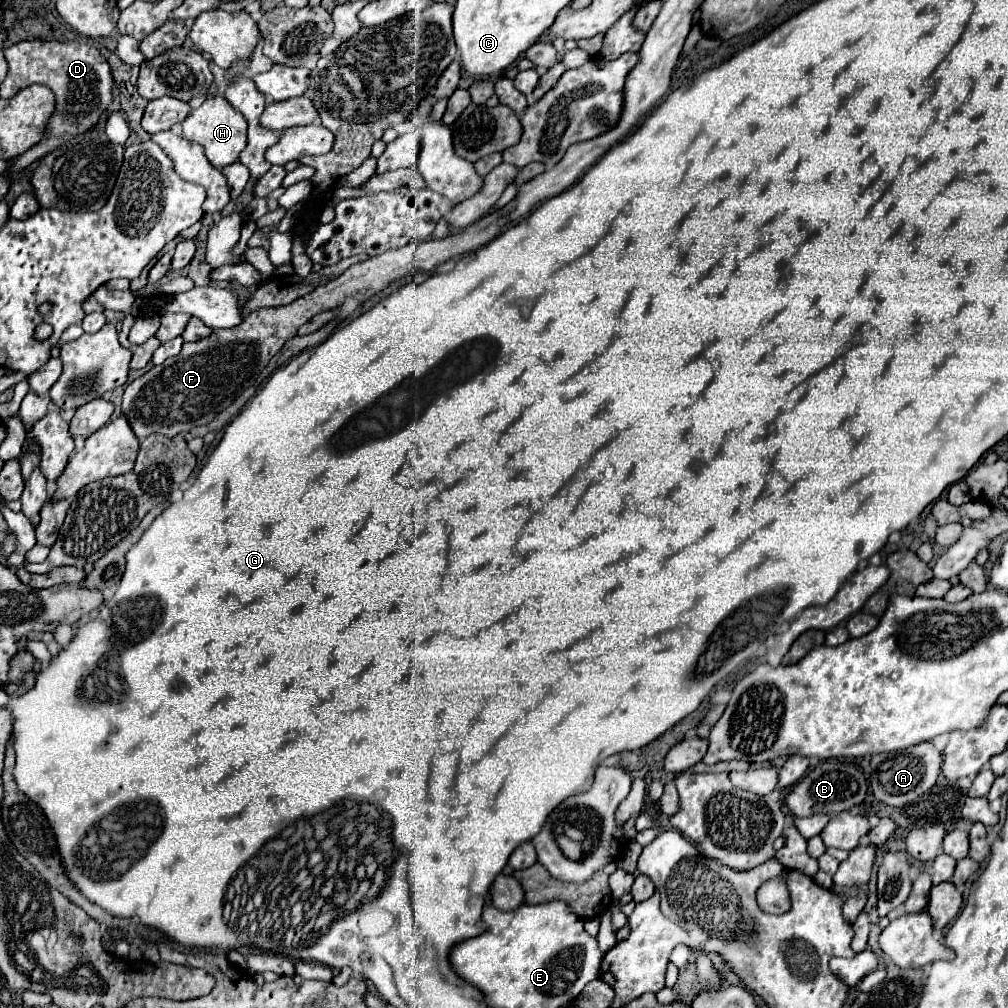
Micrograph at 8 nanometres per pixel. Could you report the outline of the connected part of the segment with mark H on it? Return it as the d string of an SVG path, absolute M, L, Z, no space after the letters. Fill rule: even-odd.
M213 95L189 113L189 117L183 121L183 135L187 141L199 143L205 149L205 157L209 159L209 163L213 163L217 169L223 169L229 163L239 161L239 155L245 149L247 141L247 121L225 101L223 95Z

